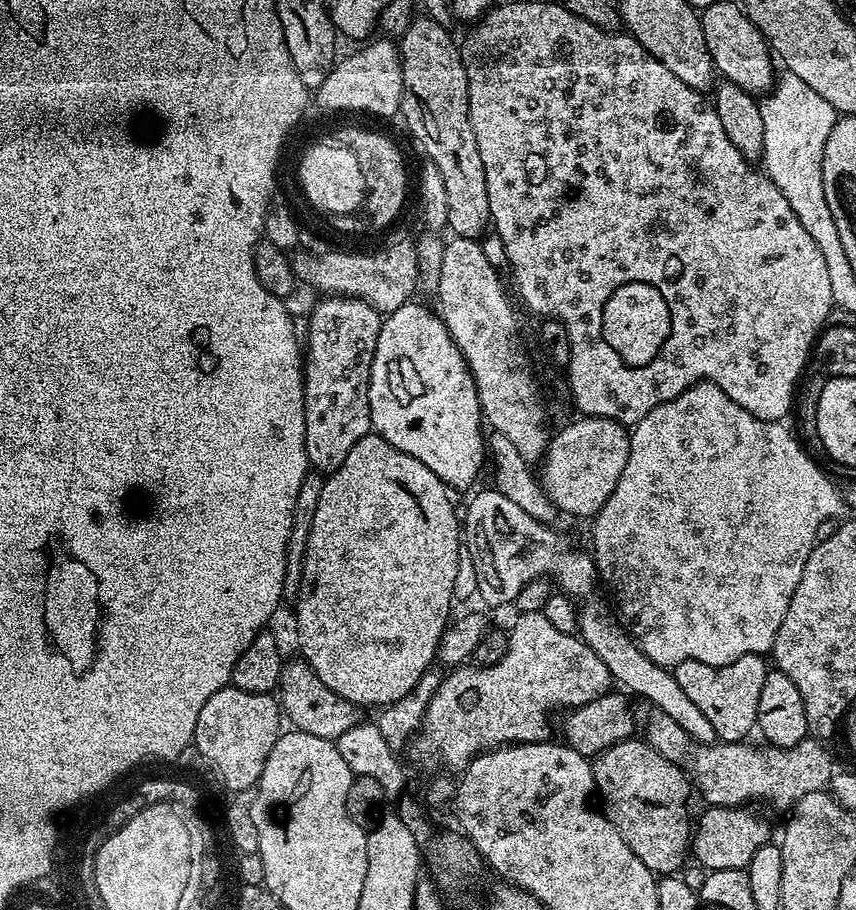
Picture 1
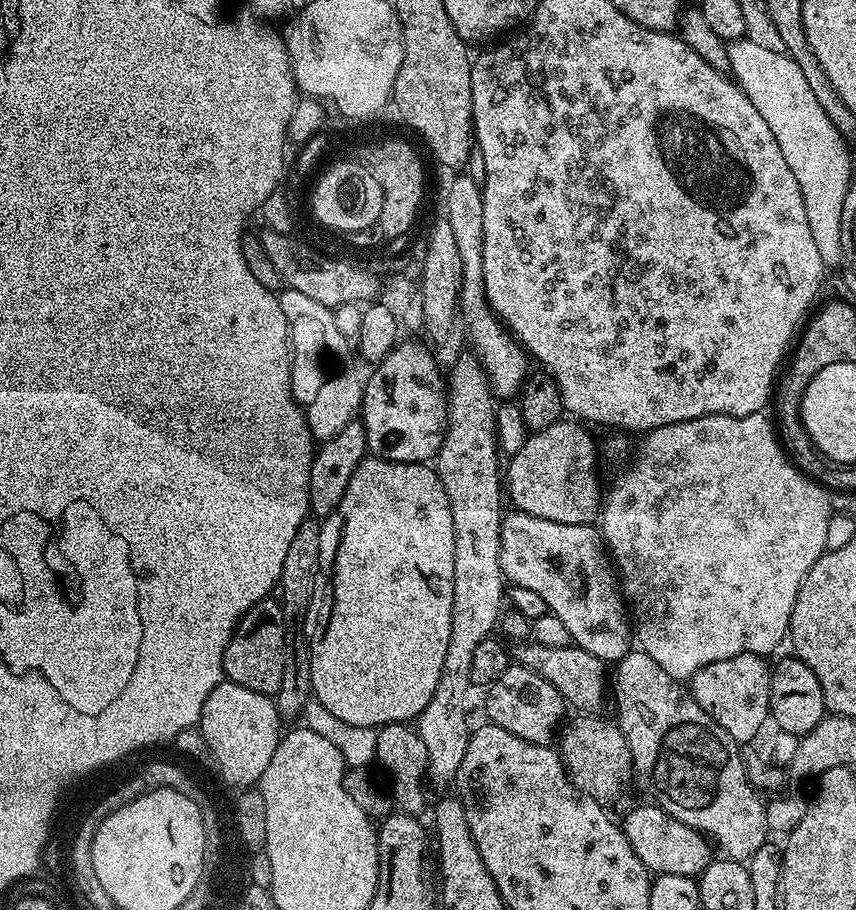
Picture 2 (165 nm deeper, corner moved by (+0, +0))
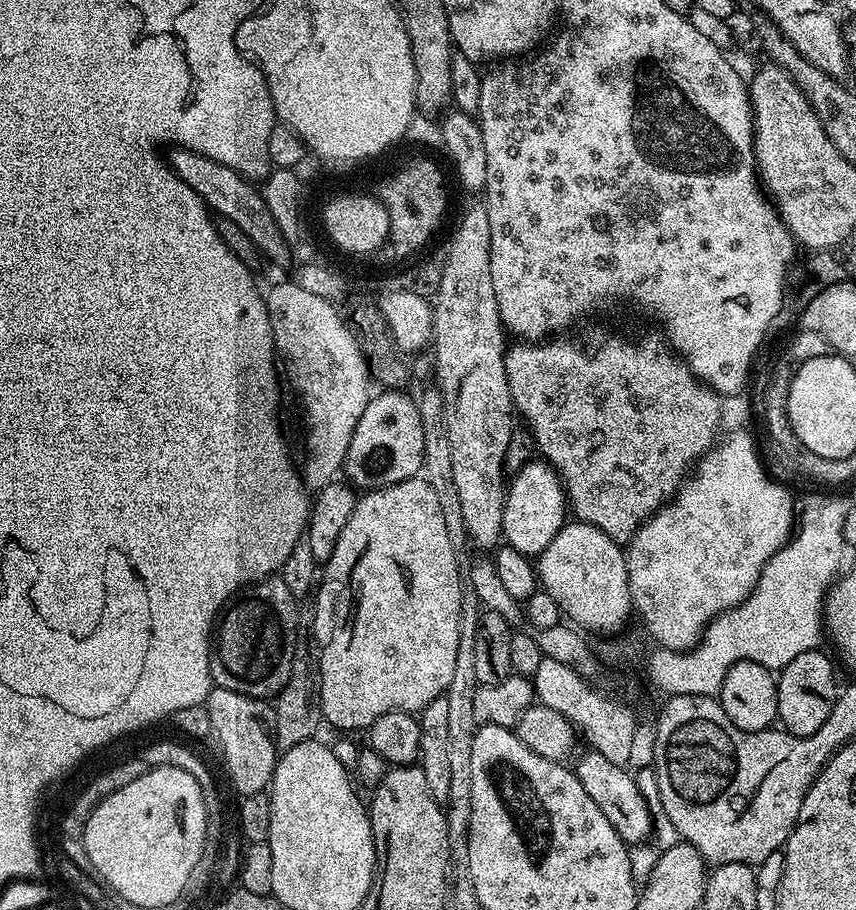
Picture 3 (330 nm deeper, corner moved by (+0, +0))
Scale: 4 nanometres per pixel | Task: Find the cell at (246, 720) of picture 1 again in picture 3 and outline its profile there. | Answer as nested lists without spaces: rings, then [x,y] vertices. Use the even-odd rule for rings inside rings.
[[[213,687],[208,694],[207,708],[208,720],[220,739],[221,750],[224,751],[222,760],[231,765],[236,784],[244,792],[252,792],[252,789],[264,792],[272,783],[278,759],[278,749],[272,733],[276,722],[273,705],[258,696],[247,696],[234,690]]]

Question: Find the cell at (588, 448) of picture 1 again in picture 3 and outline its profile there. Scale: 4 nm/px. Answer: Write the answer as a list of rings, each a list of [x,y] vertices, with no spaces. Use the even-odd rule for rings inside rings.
[[[534,458],[507,481],[502,514],[502,536],[507,547],[536,558],[566,523],[570,509],[560,475],[543,459]]]

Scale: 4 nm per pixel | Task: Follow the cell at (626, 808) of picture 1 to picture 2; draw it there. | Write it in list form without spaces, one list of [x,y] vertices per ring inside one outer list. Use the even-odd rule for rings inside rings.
[[[576,714],[570,720],[563,725],[558,736],[558,751],[564,761],[564,771],[579,792],[594,798],[599,804],[611,806],[615,800],[623,798],[628,783],[634,779],[628,739],[617,724],[611,719],[603,720],[600,714]]]

